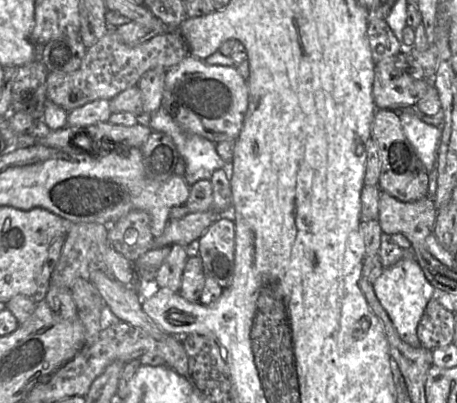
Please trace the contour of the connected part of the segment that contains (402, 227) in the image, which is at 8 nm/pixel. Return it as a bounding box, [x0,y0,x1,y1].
[379,191,437,244]

